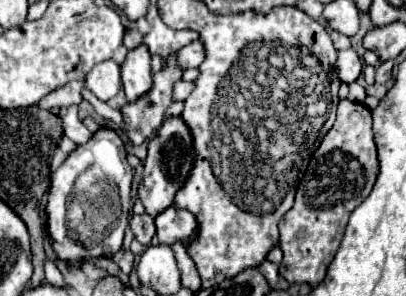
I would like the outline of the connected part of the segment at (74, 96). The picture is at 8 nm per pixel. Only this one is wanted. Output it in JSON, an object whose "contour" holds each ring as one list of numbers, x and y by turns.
{"contour":[[67,82,65,86,59,86,57,90,49,92,45,98,41,98,41,102,37,102,39,108,53,108,53,106,59,106,59,108,67,108,71,104,79,104,81,102,81,88,83,88,83,82]]}

